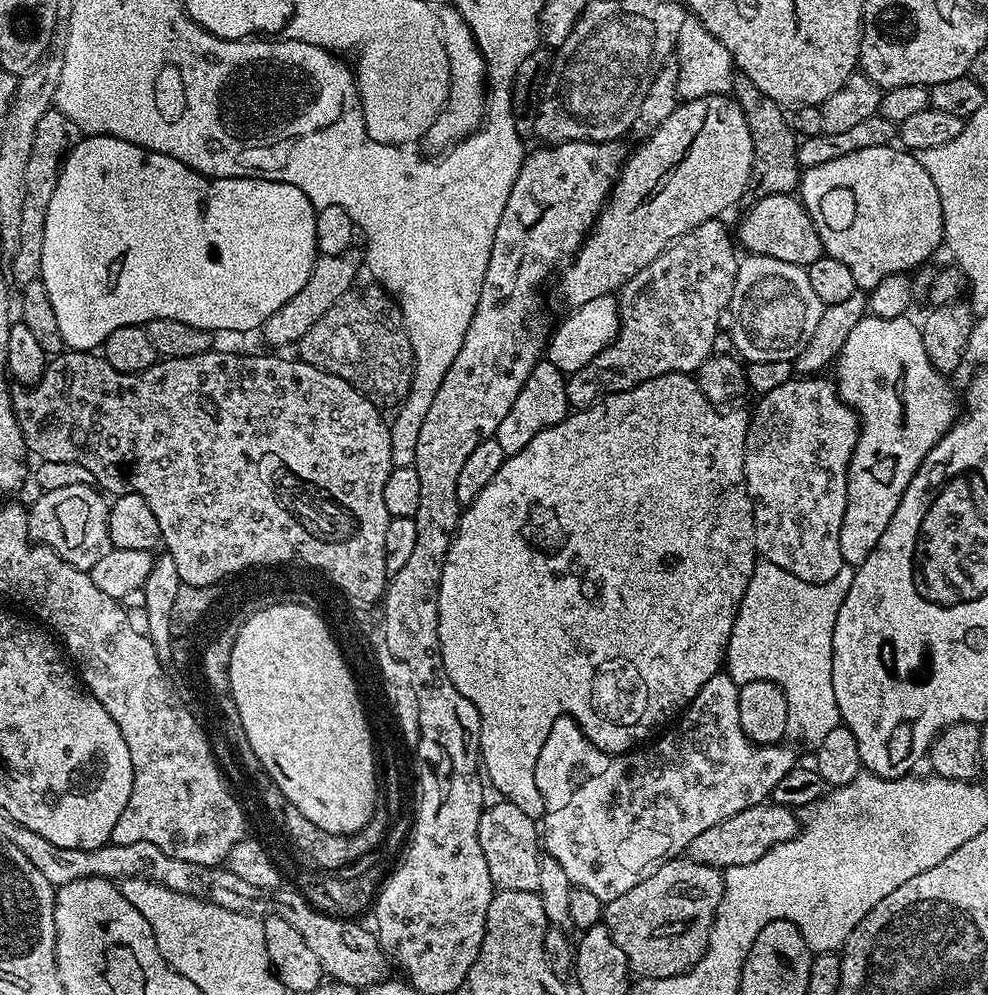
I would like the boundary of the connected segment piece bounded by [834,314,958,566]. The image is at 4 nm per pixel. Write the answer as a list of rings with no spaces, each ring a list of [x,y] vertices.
[[[871,314],[864,315],[858,322],[858,326],[854,326],[854,330],[850,330],[850,338],[846,338],[839,356],[834,361],[834,369],[836,368],[836,376],[834,375],[836,390],[840,394],[840,399],[848,405],[851,411],[860,417],[861,423],[860,437],[856,439],[856,449],[848,467],[848,501],[846,502],[846,514],[842,518],[842,530],[840,531],[842,558],[845,565],[848,566],[859,566],[862,562],[866,562],[866,558],[870,558],[870,550],[874,550],[874,546],[878,546],[878,538],[882,538],[886,526],[890,526],[890,518],[894,518],[894,510],[898,510],[898,502],[902,502],[902,494],[906,490],[906,486],[910,486],[910,478],[914,478],[914,474],[918,470],[918,466],[922,466],[926,454],[930,454],[930,450],[944,437],[949,428],[958,419],[958,392],[956,396],[955,390],[948,385],[949,377],[941,374],[930,362],[930,358],[926,354],[926,346],[922,346],[920,324],[917,321],[914,322],[908,319],[907,315],[894,318],[882,318]]]

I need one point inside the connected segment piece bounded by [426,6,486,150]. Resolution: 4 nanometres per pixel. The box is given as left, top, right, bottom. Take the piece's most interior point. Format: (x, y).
(463, 114)

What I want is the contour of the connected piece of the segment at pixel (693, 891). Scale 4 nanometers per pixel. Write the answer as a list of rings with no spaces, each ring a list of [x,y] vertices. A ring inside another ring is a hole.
[[[687,858],[667,860],[650,878],[642,878],[638,886],[626,890],[619,898],[607,901],[604,906],[602,923],[610,930],[614,942],[622,946],[626,954],[628,967],[640,978],[666,978],[688,971],[701,958],[702,941],[706,930],[711,929],[712,919],[716,916],[718,906],[724,893],[724,877],[721,869],[711,868]]]

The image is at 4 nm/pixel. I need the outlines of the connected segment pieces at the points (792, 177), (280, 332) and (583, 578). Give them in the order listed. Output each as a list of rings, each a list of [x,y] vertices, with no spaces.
[[[737,71],[732,77],[732,92],[734,98],[740,103],[742,114],[746,114],[746,122],[750,126],[750,134],[754,142],[754,162],[752,173],[748,179],[746,193],[749,201],[755,202],[777,194],[792,194],[799,189],[802,169],[798,162],[798,137],[790,126],[786,126],[784,108],[774,98],[762,94],[746,74]]]
[[[349,250],[337,256],[317,255],[310,270],[310,278],[306,278],[306,286],[302,286],[302,290],[298,290],[298,294],[294,294],[294,298],[290,298],[286,306],[270,314],[270,318],[262,325],[264,340],[272,347],[269,349],[284,350],[280,348],[299,342],[306,330],[310,330],[310,326],[314,326],[314,322],[318,322],[318,318],[322,318],[326,310],[330,310],[330,306],[334,306],[334,302],[338,302],[338,298],[342,298],[342,294],[349,292],[357,283],[356,271],[359,268],[362,268],[362,256],[361,253],[359,256],[356,250]]]
[[[671,372],[647,380],[579,410],[581,412],[573,411],[562,422],[542,430],[542,434],[534,434],[530,446],[507,457],[498,474],[494,474],[472,503],[463,509],[440,579],[440,653],[446,674],[450,674],[450,682],[454,682],[462,695],[470,698],[480,715],[483,775],[491,787],[493,784],[504,795],[501,797],[507,803],[518,806],[522,814],[533,818],[543,817],[546,812],[538,787],[534,784],[534,766],[554,720],[560,715],[572,716],[580,724],[591,747],[612,752],[608,754],[623,754],[635,749],[653,735],[651,732],[655,728],[663,729],[669,722],[675,721],[691,704],[698,690],[702,690],[702,686],[706,686],[706,682],[721,671],[736,611],[758,562],[752,498],[744,480],[744,439],[750,419],[747,411],[715,408],[702,394],[695,379],[683,372]]]

